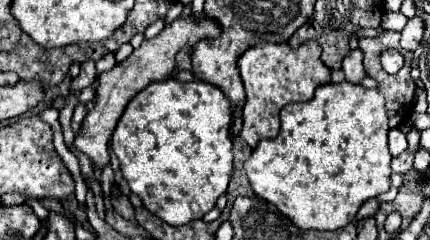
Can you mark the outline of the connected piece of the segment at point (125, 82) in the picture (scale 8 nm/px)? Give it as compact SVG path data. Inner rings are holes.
M190 16L188 18L176 18L158 36L154 36L150 40L144 40L142 46L138 50L134 50L124 62L114 66L110 72L104 72L102 76L98 76L98 80L96 80L96 108L86 114L86 118L82 122L82 130L76 134L76 140L74 140L76 148L80 152L84 152L92 160L94 166L104 168L110 162L108 140L110 140L110 136L114 132L114 126L116 126L118 118L122 116L126 104L142 88L146 88L150 82L166 80L166 78L172 76L174 56L180 52L180 48L184 48L186 44L194 46L198 40L212 38L216 34L220 34L220 28L218 28L218 24L214 24L214 20L202 18L200 22L194 22Z

